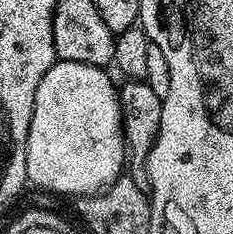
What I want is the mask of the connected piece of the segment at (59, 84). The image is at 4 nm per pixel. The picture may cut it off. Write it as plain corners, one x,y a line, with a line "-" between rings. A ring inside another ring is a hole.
56,61
45,72
41,84
37,88
35,97
35,107
31,117
31,127
27,137
27,180
33,187
40,186
43,190
52,190
55,194
75,194
74,196
84,196
87,194
97,194
100,190
106,190
111,183
118,180
125,170
125,141
123,132
123,111
119,100
119,91
116,83
111,83
108,71
101,66
90,66
89,64
77,64
76,62

